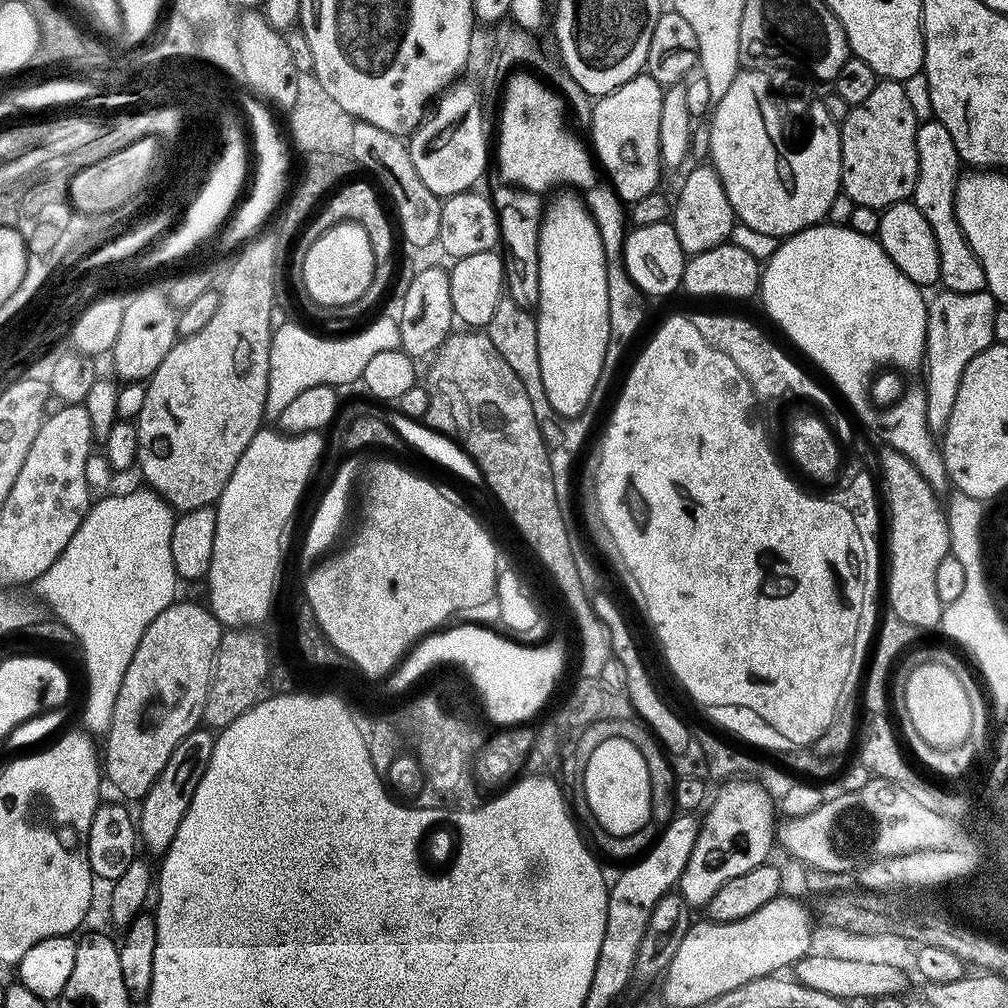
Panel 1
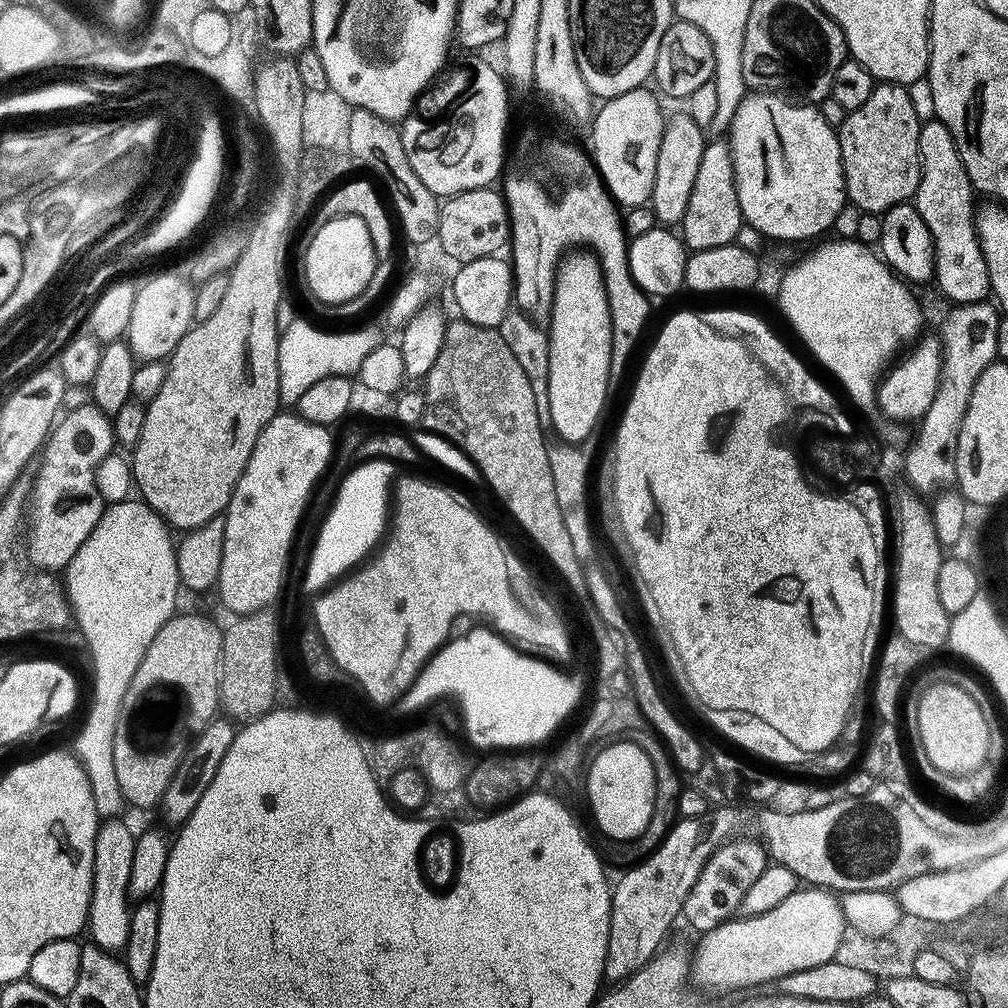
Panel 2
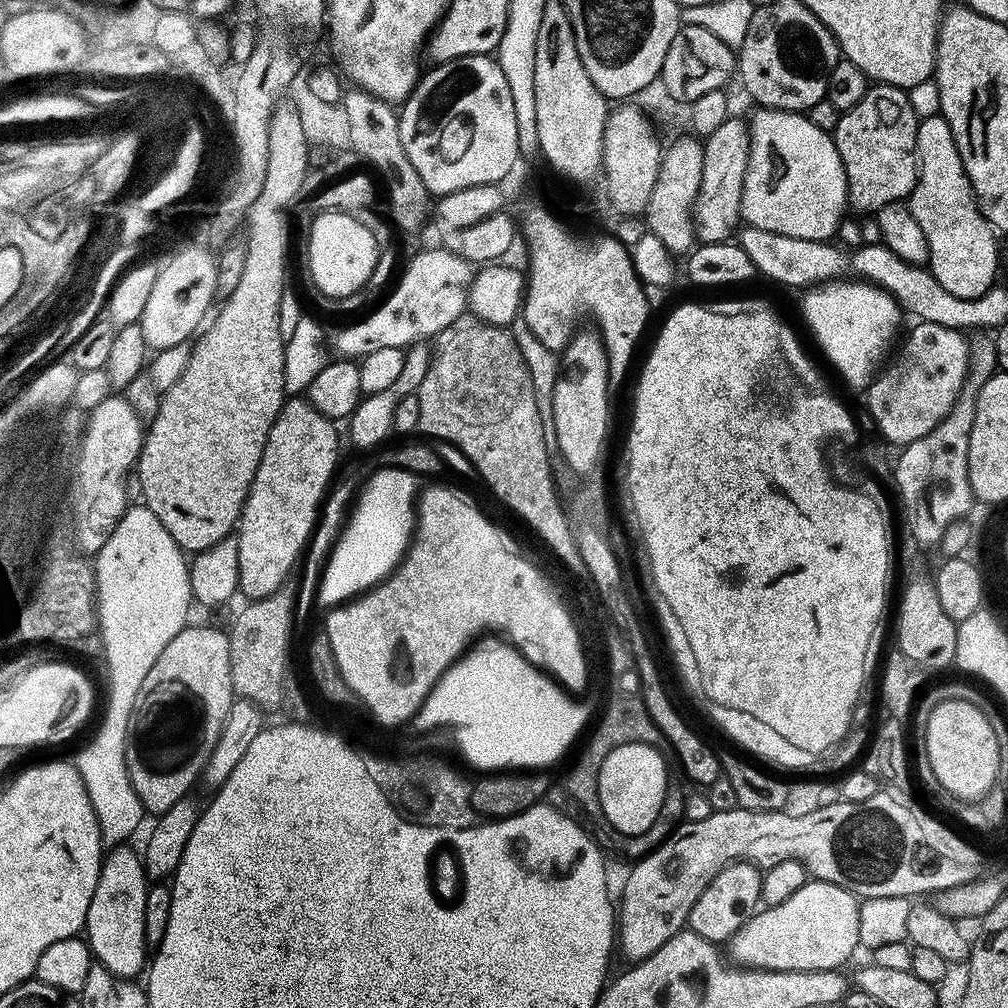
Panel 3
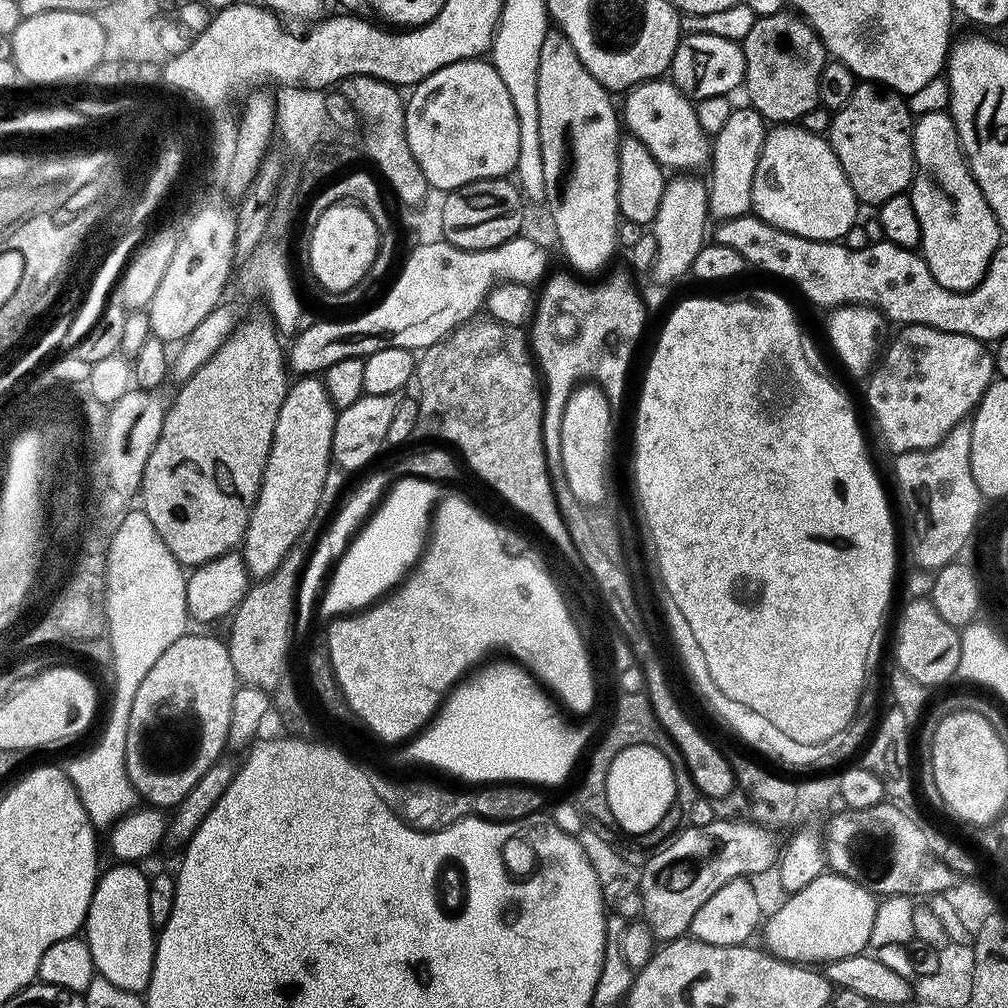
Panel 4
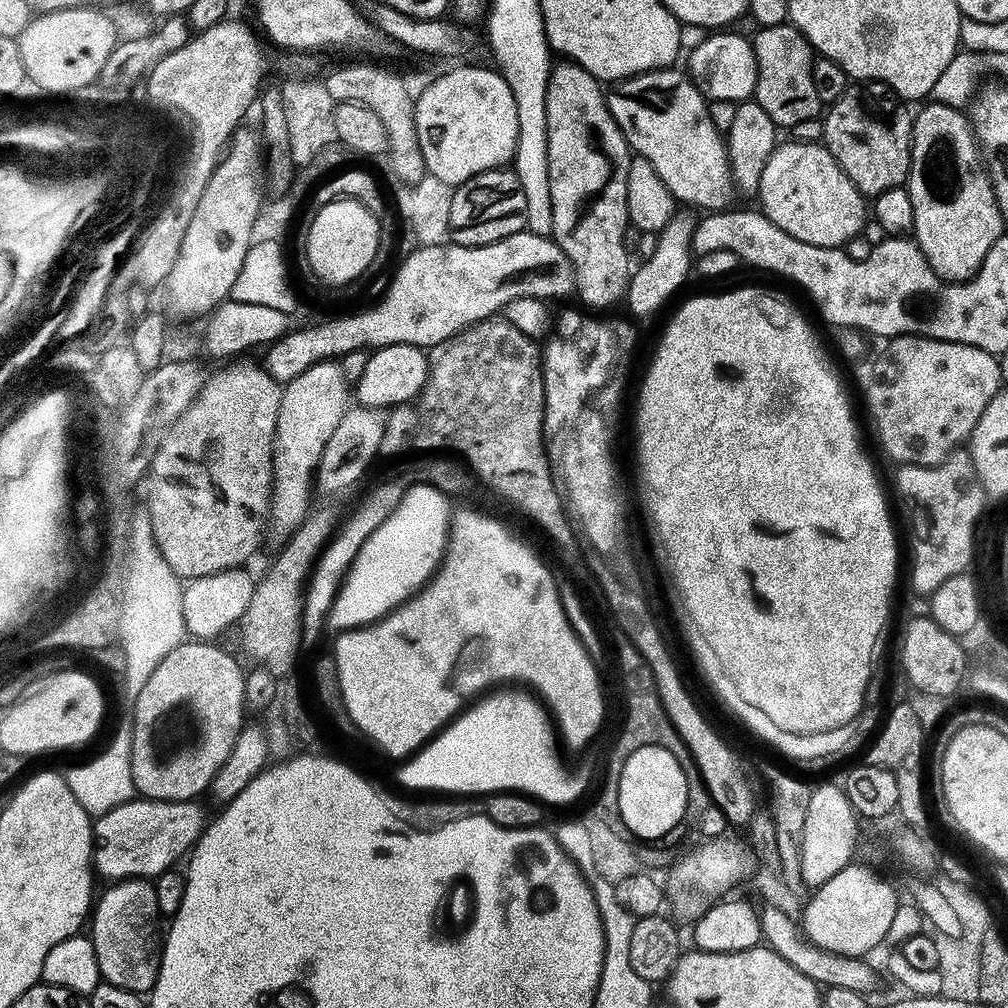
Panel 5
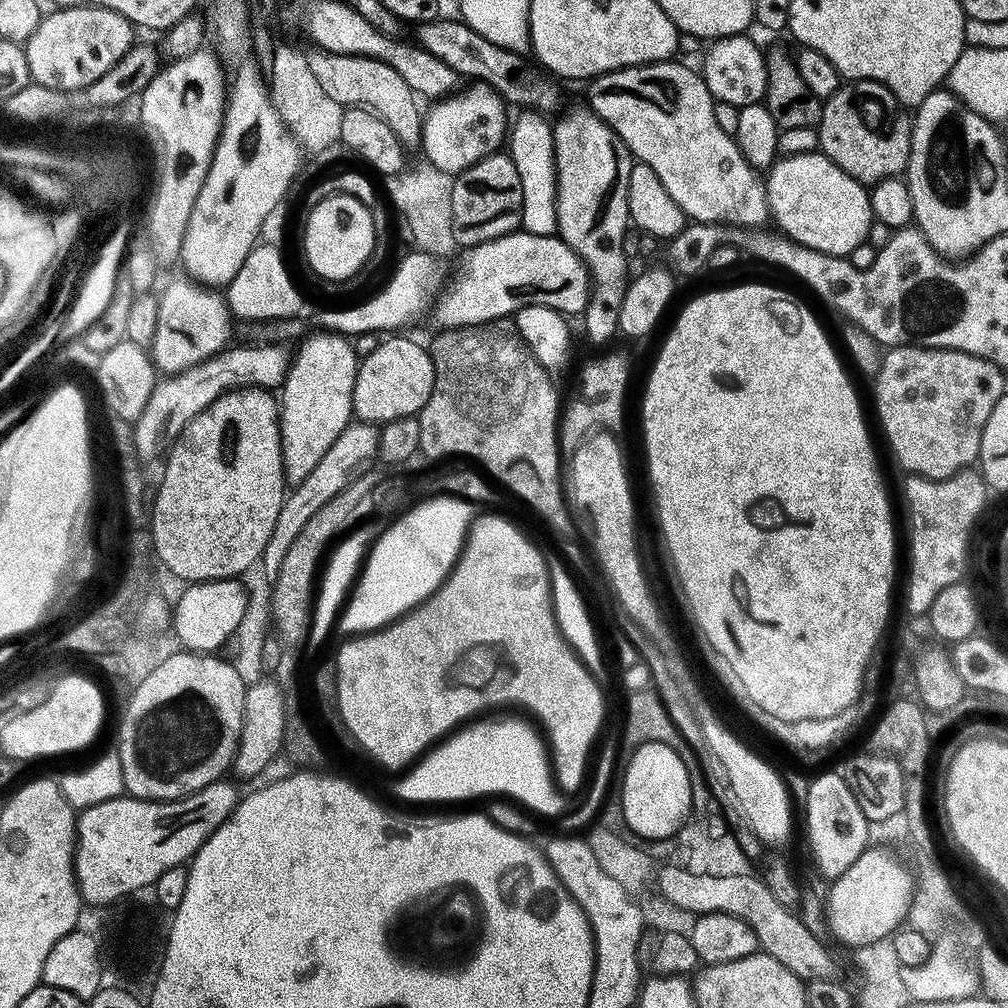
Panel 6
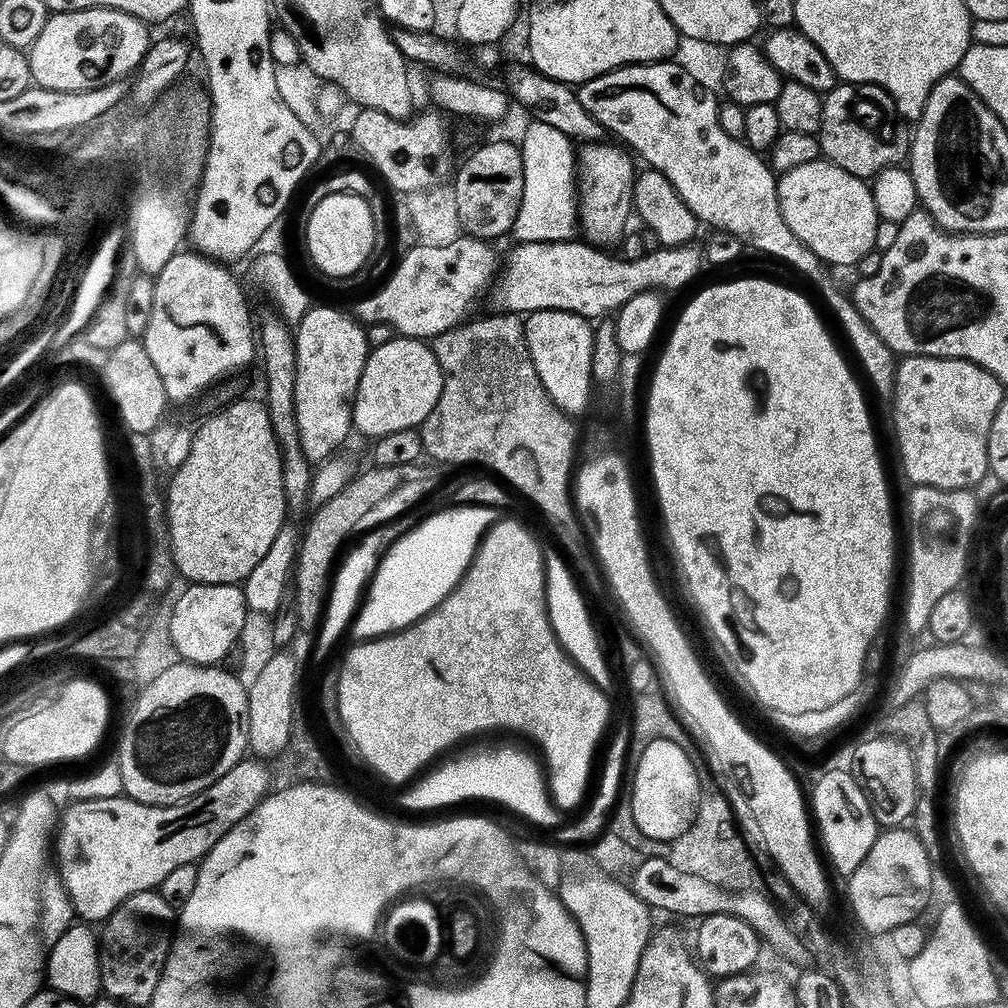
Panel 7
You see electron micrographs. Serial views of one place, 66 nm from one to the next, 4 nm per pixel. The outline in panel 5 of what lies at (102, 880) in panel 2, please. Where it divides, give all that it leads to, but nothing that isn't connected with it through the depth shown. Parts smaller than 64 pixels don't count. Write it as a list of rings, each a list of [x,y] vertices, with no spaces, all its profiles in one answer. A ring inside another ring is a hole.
[[[145,877],[115,881],[93,905],[88,934],[95,946],[101,979],[127,992],[146,994],[156,984],[157,965],[150,962],[150,948],[144,930],[146,912],[153,907],[153,883]]]

